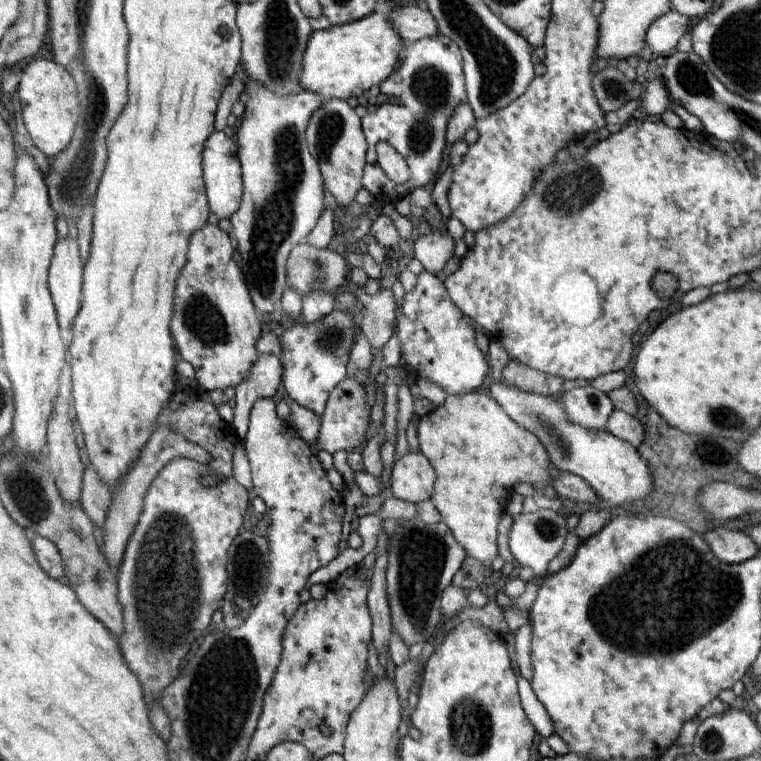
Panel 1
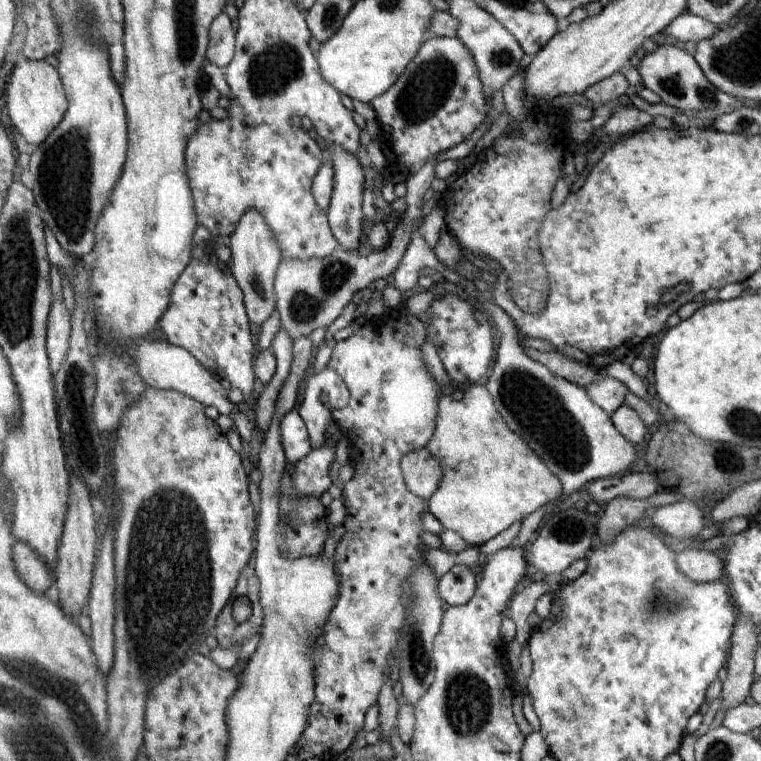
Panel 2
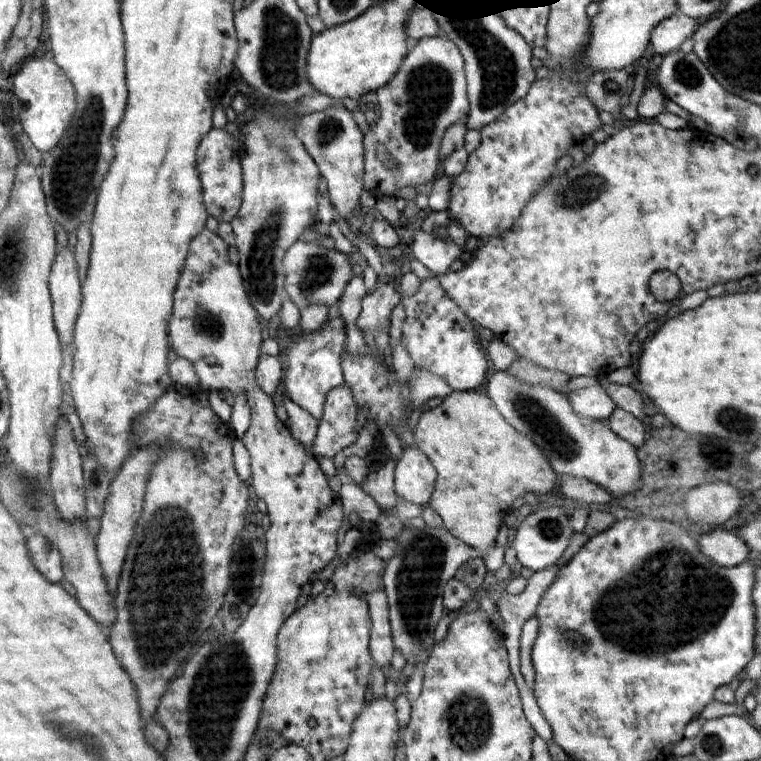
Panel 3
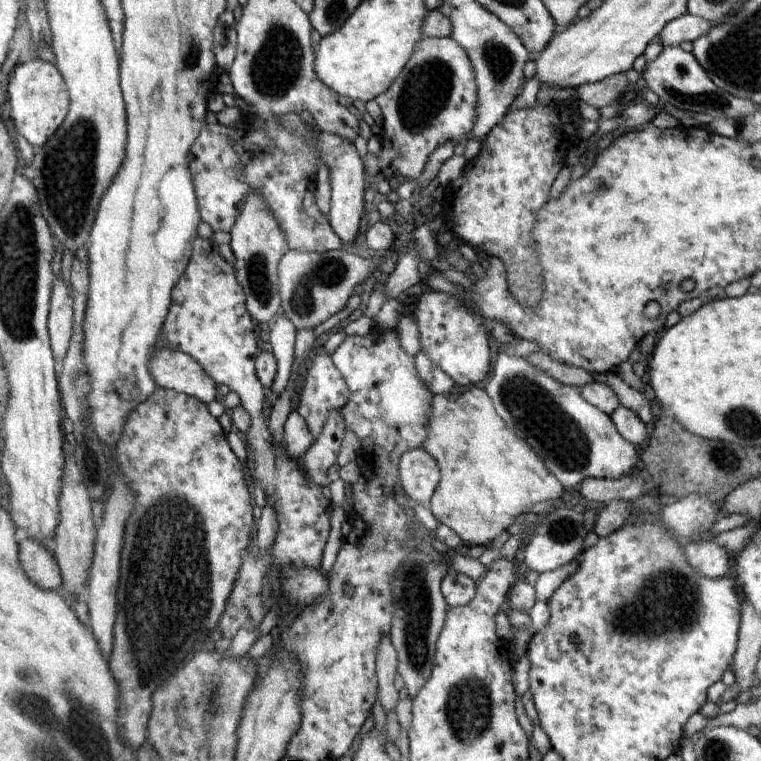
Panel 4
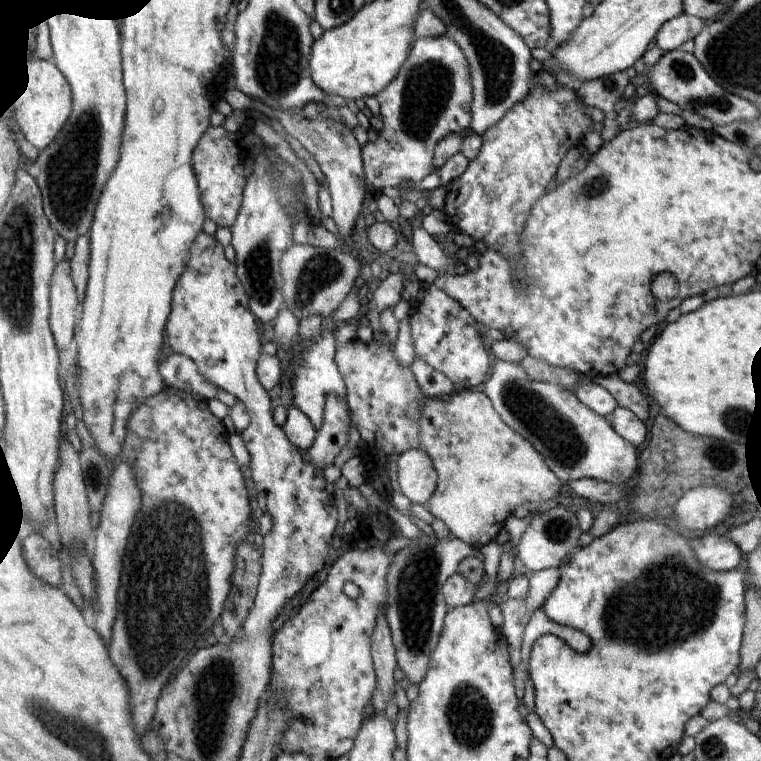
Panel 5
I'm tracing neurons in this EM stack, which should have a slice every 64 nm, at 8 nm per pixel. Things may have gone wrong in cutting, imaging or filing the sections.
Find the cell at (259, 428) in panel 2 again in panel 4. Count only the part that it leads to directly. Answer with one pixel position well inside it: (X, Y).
(282, 340)

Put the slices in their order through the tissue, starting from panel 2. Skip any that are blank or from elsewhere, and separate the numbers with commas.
2, 4, 5, 3, 1

